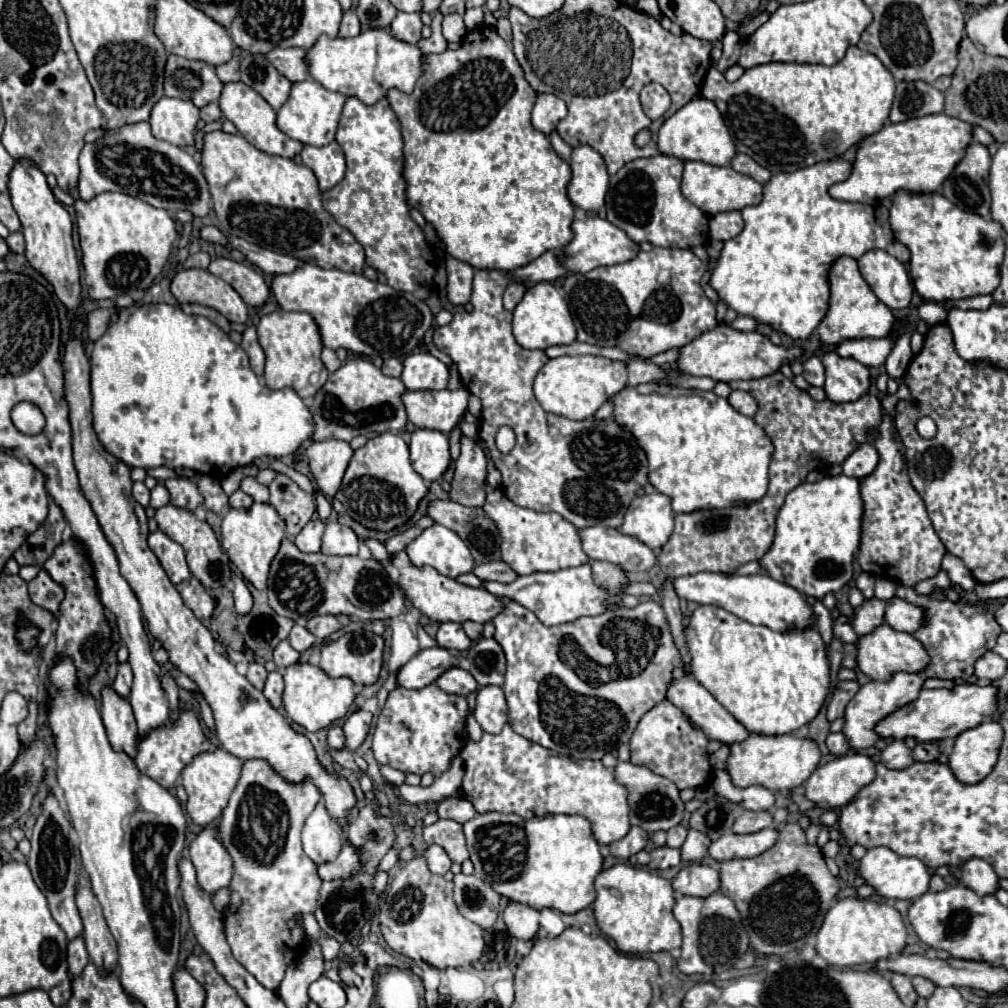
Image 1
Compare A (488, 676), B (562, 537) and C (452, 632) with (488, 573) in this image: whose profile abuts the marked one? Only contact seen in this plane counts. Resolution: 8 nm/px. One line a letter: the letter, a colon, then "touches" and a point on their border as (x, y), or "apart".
A: apart
B: touches (511, 567)
C: apart

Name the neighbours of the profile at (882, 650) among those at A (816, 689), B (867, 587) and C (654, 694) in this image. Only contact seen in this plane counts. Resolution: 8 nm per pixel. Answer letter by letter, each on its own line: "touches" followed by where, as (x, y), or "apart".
A: apart
B: apart
C: apart

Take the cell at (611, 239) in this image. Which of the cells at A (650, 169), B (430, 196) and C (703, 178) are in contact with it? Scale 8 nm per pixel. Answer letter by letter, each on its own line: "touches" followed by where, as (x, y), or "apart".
A: touches (621, 229)
B: touches (573, 234)
C: apart

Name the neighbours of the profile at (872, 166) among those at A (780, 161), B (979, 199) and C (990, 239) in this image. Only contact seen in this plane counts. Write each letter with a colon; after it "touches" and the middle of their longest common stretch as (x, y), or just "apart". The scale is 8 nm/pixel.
A: touches (872, 134)
B: touches (956, 166)
C: touches (914, 194)

